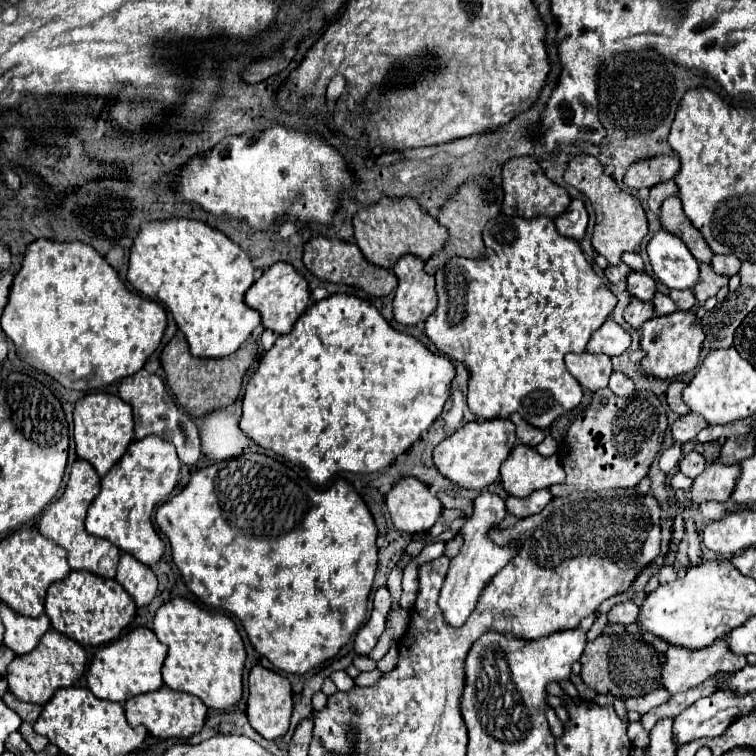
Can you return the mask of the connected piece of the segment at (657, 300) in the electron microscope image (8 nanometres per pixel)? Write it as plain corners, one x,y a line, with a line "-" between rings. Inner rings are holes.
656,292
654,298
652,298
652,304
654,304
654,312
656,312
656,316
666,316
666,314
676,312
676,304
674,304
666,294

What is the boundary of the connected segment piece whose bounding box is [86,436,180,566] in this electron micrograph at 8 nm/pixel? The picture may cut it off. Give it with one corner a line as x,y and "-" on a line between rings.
156,436
134,440
126,454
102,478
100,494
92,500
86,516
86,530
94,536
108,538
122,552
132,554
146,566
156,564
164,554
164,544
152,526
152,510
164,502
178,484
180,460
170,442

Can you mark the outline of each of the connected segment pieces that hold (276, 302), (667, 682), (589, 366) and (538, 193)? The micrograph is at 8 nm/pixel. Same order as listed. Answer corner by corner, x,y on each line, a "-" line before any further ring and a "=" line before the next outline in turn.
276,262
248,288
244,300
250,308
260,312
264,328
282,336
282,334
288,334
296,324
296,320
304,314
310,300
310,290
308,290
308,282
290,264
=
726,638
714,640
704,650
690,650
684,646
670,644
668,652
666,652
666,662
662,666
662,680
664,680
664,688
670,694
678,694
682,690
690,690
692,686
698,686
700,682
704,682
704,678
710,678
712,674
718,674
718,672
730,672
732,674
732,672
742,670
744,666
746,666
746,658
734,654
730,650
=
590,352
566,354
564,362
566,362
568,370
572,372
572,376
580,382
582,390
596,392
596,390
608,386
608,378
612,374
610,356
590,354
=
530,156
512,158
512,160
504,162
504,166
502,166
502,188
504,188
504,214
508,214
508,216
556,218
568,208
568,202
570,202
566,188
560,188
552,180
548,180
544,170

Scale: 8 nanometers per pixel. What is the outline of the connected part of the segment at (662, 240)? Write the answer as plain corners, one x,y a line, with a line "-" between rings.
660,230
646,246
654,276
668,288
684,290
698,282
698,262
676,234

